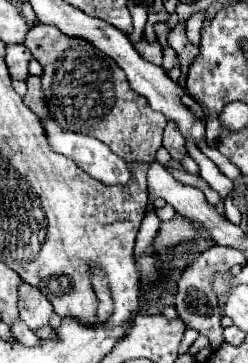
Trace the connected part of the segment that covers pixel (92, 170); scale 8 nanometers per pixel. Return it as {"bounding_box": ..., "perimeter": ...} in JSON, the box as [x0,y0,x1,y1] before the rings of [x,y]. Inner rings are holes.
{"bounding_box":[44,117,130,185],"perimeter":[[[48,117],[44,121],[44,133],[48,137],[48,143],[52,147],[52,151],[68,157],[68,159],[74,159],[74,163],[78,163],[90,177],[102,181],[104,185],[124,185],[130,181],[130,171],[128,171],[128,165],[124,159],[120,159],[118,155],[114,155],[106,143],[90,137],[90,135],[76,135],[76,131],[68,131],[68,129],[62,129],[56,125],[56,121],[52,117]]]}

